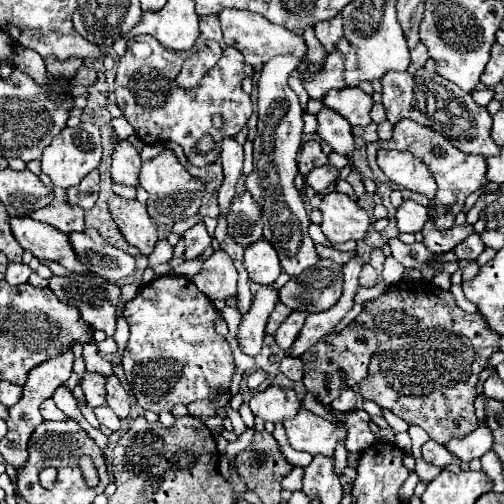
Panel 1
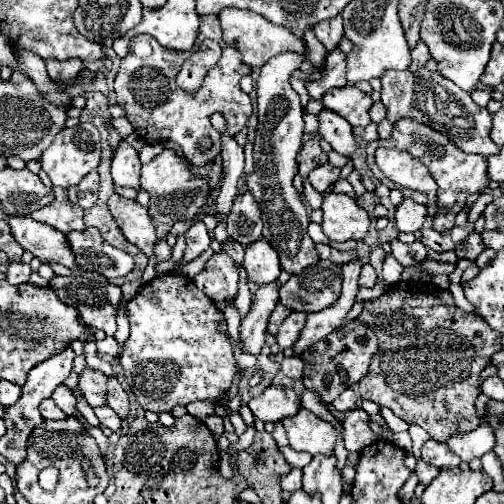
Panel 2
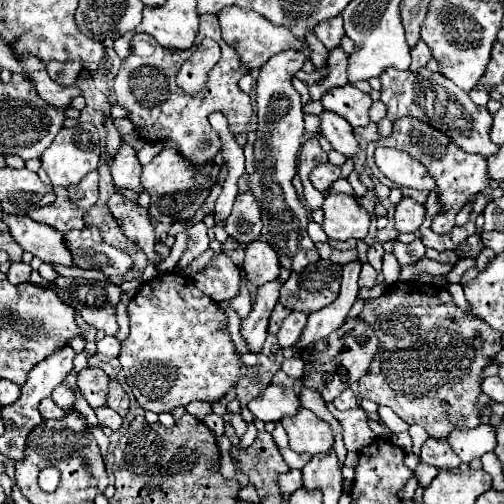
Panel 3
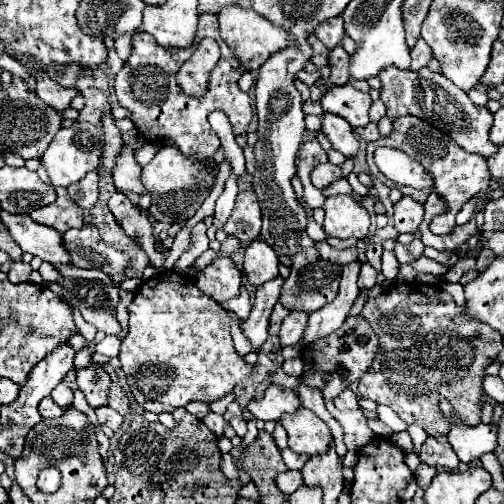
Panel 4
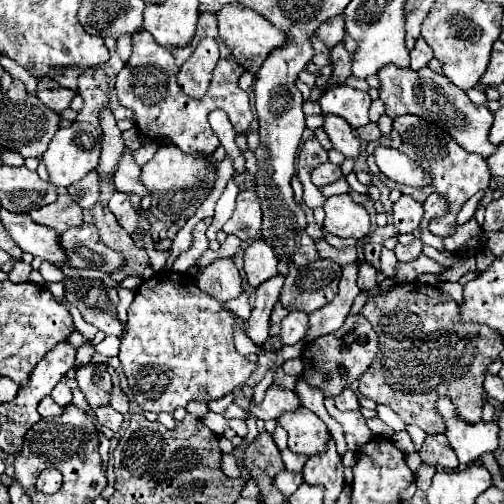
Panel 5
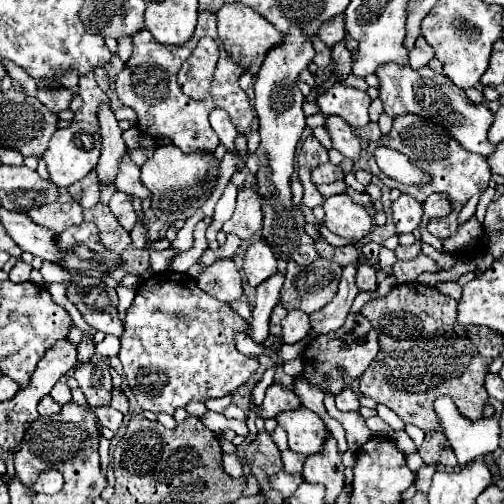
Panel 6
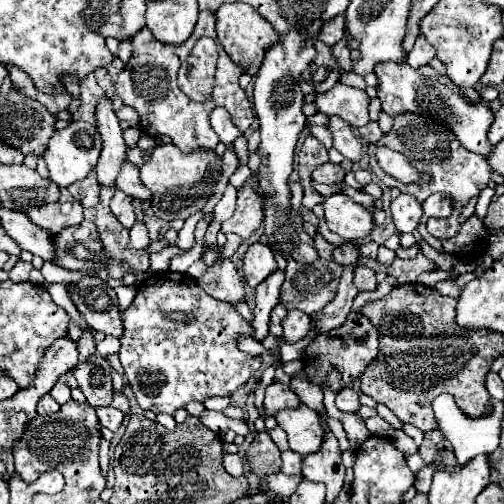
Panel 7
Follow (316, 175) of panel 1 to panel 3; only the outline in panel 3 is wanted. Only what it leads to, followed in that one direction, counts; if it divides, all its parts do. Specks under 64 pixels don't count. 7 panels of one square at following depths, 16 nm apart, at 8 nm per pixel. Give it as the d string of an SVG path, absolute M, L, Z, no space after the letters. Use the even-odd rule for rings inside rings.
M326 162L326 164L320 164L316 166L312 172L310 172L310 182L316 190L324 192L330 188L332 182L336 182L340 178L340 168L336 168L334 164Z

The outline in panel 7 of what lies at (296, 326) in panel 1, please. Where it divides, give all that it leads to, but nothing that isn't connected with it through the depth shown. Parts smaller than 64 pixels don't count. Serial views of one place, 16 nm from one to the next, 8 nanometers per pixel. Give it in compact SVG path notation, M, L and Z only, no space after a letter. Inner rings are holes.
M290 310L288 316L282 320L282 328L284 328L282 338L286 342L298 342L310 330L310 316L300 312L300 310Z

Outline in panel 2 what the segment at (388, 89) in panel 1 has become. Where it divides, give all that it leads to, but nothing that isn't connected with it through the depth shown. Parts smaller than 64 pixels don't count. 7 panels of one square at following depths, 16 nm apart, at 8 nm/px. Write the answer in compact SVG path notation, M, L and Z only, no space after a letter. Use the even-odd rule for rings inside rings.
M420 68L418 72L386 72L382 76L382 104L388 110L388 120L394 124L400 118L414 118L420 124L426 124L434 128L436 132L452 138L456 148L468 154L480 154L480 156L492 156L498 154L500 148L490 138L492 128L492 116L486 108L474 104L470 94L466 94L462 88L458 88L454 82L442 78L438 72L428 72L426 68Z

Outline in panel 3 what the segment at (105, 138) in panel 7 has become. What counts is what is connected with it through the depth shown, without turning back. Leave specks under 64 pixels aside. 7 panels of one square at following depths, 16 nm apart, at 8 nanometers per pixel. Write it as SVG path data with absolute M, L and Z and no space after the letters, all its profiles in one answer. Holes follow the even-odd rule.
M106 120L106 130L108 130L108 152L110 152L110 160L108 160L108 162L112 164L112 160L114 160L114 154L118 152L120 144L122 144L122 138L120 138L118 130L114 128L112 120Z

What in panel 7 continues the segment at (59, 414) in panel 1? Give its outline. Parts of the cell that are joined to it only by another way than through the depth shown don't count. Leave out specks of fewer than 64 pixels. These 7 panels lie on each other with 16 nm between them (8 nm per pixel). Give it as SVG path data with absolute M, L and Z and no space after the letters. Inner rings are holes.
M46 394L46 396L38 402L38 414L40 414L40 416L54 414L54 412L58 412L58 410L60 410L60 404L58 404L50 394Z

